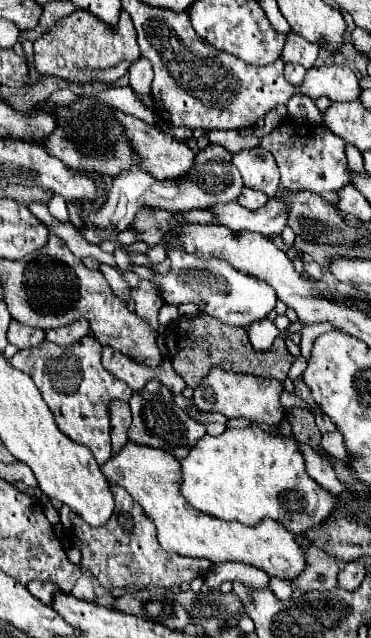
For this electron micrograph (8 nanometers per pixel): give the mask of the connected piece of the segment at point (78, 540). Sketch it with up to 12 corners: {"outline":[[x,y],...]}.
{"outline":[[116,483],[110,521],[92,529],[68,505],[64,533],[108,589],[172,587],[202,559],[160,549],[154,523]]}

